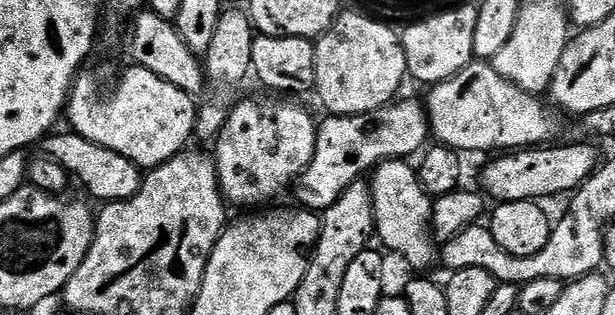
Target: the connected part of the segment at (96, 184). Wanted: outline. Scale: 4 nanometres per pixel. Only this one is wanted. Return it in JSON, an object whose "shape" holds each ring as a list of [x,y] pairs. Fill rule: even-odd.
{"shape":[[[64,129],[61,135],[56,134],[49,134],[43,140],[43,154],[62,165],[62,169],[68,172],[73,180],[78,179],[94,198],[100,199],[101,204],[126,201],[136,196],[142,182],[142,171],[130,161],[126,161],[122,153],[114,153],[102,145],[94,145],[94,141],[86,141],[86,137],[77,135],[71,129]]]}

